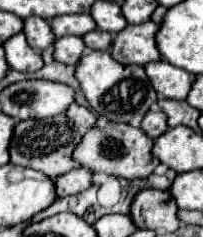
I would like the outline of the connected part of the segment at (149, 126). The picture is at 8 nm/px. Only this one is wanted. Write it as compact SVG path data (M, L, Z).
M148 111L146 115L144 115L144 119L142 119L142 131L148 135L148 137L152 137L152 139L156 139L158 135L162 135L164 131L168 129L168 125L166 125L166 117L164 117L164 113L162 111Z

